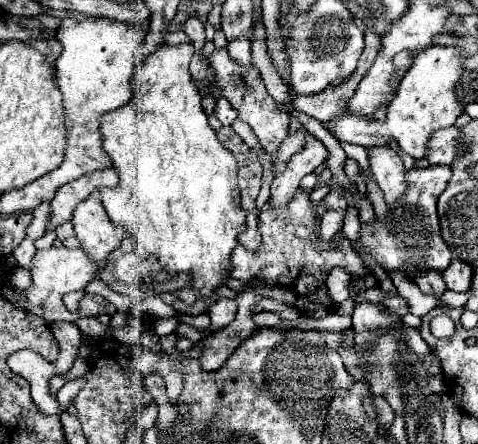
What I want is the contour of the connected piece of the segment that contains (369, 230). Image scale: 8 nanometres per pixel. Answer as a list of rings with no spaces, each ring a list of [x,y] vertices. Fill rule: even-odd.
[[[429,165],[425,169],[407,171],[407,191],[395,207],[387,209],[385,219],[373,219],[359,229],[359,253],[373,259],[385,271],[401,271],[413,279],[419,271],[445,271],[453,261],[449,247],[439,233],[437,197],[445,191],[451,169],[447,165]],[[391,219],[391,221],[389,221]]]

